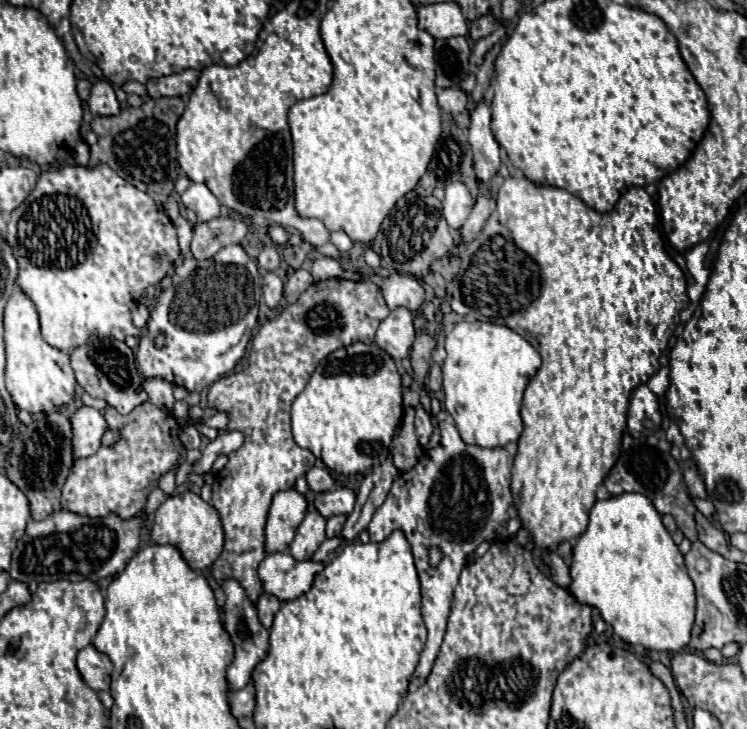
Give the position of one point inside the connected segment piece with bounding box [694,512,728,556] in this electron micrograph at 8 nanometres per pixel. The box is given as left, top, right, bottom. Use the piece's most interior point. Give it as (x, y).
(708, 534)

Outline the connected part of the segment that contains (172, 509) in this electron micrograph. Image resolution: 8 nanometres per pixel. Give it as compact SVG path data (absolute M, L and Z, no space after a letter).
M186 490L182 494L168 496L154 514L154 524L150 528L150 536L154 544L172 544L178 548L182 558L192 570L204 570L214 564L224 546L224 532L220 514L208 502L204 502L198 494Z

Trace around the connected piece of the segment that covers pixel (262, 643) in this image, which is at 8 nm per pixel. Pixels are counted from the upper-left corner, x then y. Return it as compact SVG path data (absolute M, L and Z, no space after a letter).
M226 578L224 580L224 594L226 594L226 602L224 602L224 628L228 630L232 642L234 642L234 650L236 650L236 658L232 662L232 666L228 668L228 682L232 686L232 690L244 688L250 678L254 668L266 658L268 654L268 630L260 624L258 620L258 608L254 602L250 602L246 590L240 586L238 580L234 578Z

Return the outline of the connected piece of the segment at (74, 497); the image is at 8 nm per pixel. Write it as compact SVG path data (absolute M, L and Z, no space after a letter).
M150 402L140 404L126 416L108 406L104 418L108 428L118 432L118 440L112 446L102 446L90 458L78 458L74 462L62 488L62 508L90 518L116 514L122 520L132 520L144 510L146 498L158 486L160 476L176 468L182 452L182 442L178 438L180 424L172 412Z

